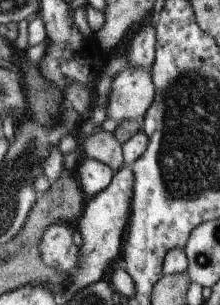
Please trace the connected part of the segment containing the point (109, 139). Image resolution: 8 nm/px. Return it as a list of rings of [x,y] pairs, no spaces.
[[[101,129],[85,140],[82,148],[84,157],[96,158],[108,164],[116,173],[126,164],[124,145],[118,138],[115,138],[115,133]]]

